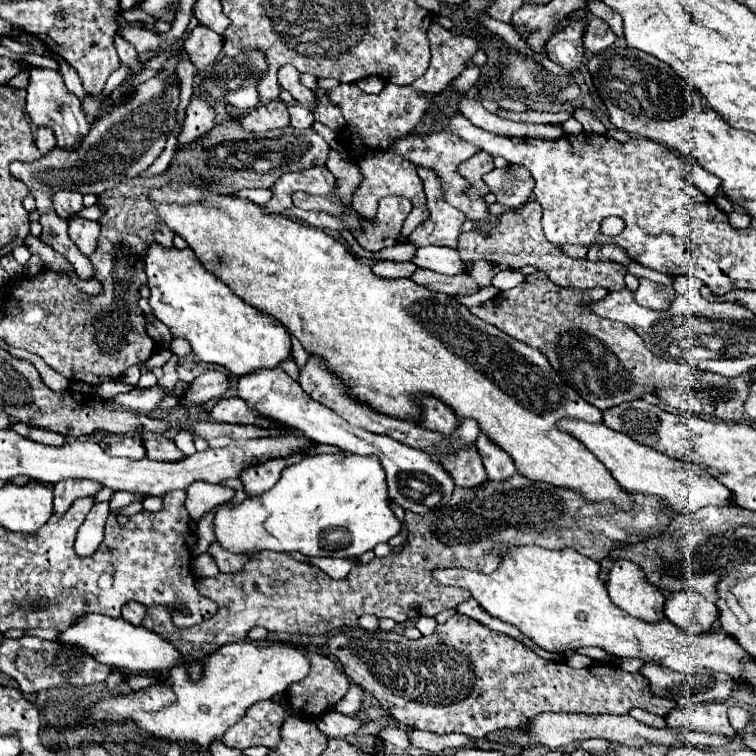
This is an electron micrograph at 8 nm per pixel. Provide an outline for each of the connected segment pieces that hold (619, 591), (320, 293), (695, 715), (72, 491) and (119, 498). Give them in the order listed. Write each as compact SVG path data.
M630 560L614 562L608 570L606 586L614 604L628 614L646 622L658 622L664 618L664 594L646 580L638 564Z
M170 182L170 186L154 190L150 198L154 198L158 216L188 242L208 270L248 304L278 318L290 334L302 342L308 354L324 358L326 366L342 376L356 398L370 402L370 406L382 414L418 422L422 410L416 404L416 396L432 394L446 402L460 418L474 418L480 430L514 458L518 472L526 474L526 478L578 490L592 502L614 500L622 510L628 510L634 502L630 492L614 482L612 474L598 458L594 458L594 454L590 454L590 450L586 450L586 446L582 446L582 442L556 428L556 422L562 416L600 422L602 412L568 388L560 376L554 374L540 350L486 324L448 294L426 290L408 278L390 282L374 276L372 268L350 254L338 238L284 216L264 216L262 206L252 204L250 200L210 194L202 182Z
M710 702L710 704L694 704L690 708L674 708L666 722L670 726L692 726L710 734L726 734L730 738L736 736L734 728L728 724L728 704Z
M82 478L62 480L62 482L54 484L54 516L58 516L58 518L64 516L74 500L90 498L100 488L104 488L100 482L96 482L96 480L82 480Z
M114 492L114 496L110 499L110 510L116 514L116 510L124 504L130 504L130 502L140 502L134 494L126 494L126 492Z

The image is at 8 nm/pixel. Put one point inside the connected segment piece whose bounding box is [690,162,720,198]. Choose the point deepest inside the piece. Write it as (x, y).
(708, 183)

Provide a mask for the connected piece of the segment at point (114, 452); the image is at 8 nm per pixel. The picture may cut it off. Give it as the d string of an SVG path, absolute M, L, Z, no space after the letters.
M106 436L104 440L100 440L100 446L110 456L126 456L132 460L146 456L142 442L138 442L138 438L134 436Z

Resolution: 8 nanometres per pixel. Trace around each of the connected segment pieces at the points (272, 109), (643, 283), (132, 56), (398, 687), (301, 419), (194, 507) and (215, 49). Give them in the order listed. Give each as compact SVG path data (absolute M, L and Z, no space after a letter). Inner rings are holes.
M274 100L268 104L260 104L254 108L246 118L240 120L242 128L250 132L266 132L266 130L276 130L276 128L286 128L288 126L288 108L284 102Z
M640 278L640 288L634 294L636 302L644 308L654 308L654 310L666 310L670 302L676 298L674 288L666 284L656 284L652 280Z
M116 32L114 36L114 45L120 60L132 68L132 74L142 70L142 64L138 62L138 54L136 54L134 46L128 40L124 40L119 32Z
M456 614L444 624L438 624L432 636L422 636L418 640L408 640L404 634L384 632L384 630L346 630L328 640L328 652L342 664L344 674L390 710L394 718L410 728L430 730L436 734L462 732L474 738L484 738L500 730L524 730L534 716L542 712L568 712L568 714L628 714L632 708L648 710L656 716L666 716L674 702L654 698L646 686L646 678L638 672L624 672L616 664L594 664L590 668L574 670L566 662L552 662L536 656L530 648L522 646L518 640L492 632L480 622Z
M270 368L270 370L256 370L252 374L246 374L238 380L238 396L250 404L250 408L258 410L260 414L266 414L268 418L276 418L288 428L304 432L308 438L314 438L322 444L334 444L346 452L360 454L360 456L376 456L386 472L388 482L388 496L396 500L404 510L412 510L414 514L426 514L436 504L450 502L450 494L454 490L454 482L450 482L450 476L428 458L426 452L410 448L394 438L372 434L368 430L362 430L358 426L348 424L344 418L334 414L330 408L322 406L320 402L314 402L296 380L292 380L282 368ZM412 478L428 486L428 492L418 492L412 488Z
M196 482L194 486L190 486L190 490L186 490L186 494L186 510L190 514L190 524L198 524L204 514L224 502L230 502L234 498L234 488Z
M198 26L184 40L184 52L190 56L190 62L196 66L196 72L204 72L220 56L224 38L212 32L208 26Z

